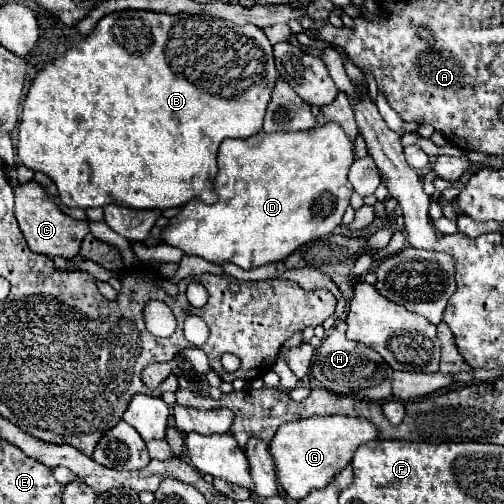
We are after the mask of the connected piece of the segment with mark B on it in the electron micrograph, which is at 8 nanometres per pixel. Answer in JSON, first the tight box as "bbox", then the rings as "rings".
{"bbox":[17,9,277,209],"rings":[[[133,9],[115,11],[105,15],[97,23],[93,33],[89,33],[81,43],[77,43],[65,55],[53,59],[43,71],[37,73],[27,93],[27,99],[23,101],[19,137],[17,137],[17,157],[25,167],[45,173],[57,185],[59,199],[67,207],[89,209],[89,207],[105,207],[115,201],[133,209],[169,209],[169,207],[181,207],[193,197],[199,197],[205,203],[215,203],[217,195],[213,193],[213,177],[217,175],[217,149],[225,137],[249,139],[251,135],[257,135],[261,131],[265,109],[275,81],[277,81],[277,69],[273,61],[273,45],[257,25],[233,25],[231,21],[225,19],[189,15],[189,13],[165,15],[165,13],[133,11]]]}

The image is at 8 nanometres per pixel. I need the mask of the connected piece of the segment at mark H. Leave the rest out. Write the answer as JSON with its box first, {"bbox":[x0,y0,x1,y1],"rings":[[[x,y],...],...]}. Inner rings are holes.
{"bbox":[311,321,393,401],"rings":[[[339,321],[335,329],[321,341],[321,347],[315,351],[315,363],[311,365],[311,375],[315,381],[319,381],[325,389],[337,395],[357,397],[357,399],[369,399],[369,401],[381,401],[391,395],[391,375],[393,369],[375,353],[375,349],[351,341],[345,337],[347,323]]]}

